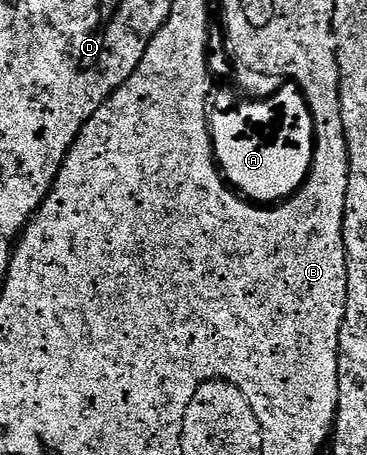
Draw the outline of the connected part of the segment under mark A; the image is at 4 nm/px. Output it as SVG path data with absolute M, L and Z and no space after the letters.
M237 71L234 88L226 101L226 107L232 112L232 180L256 198L294 198L308 178L316 149L316 131L308 101L293 80L284 81L270 96L255 97L244 84L243 72Z

